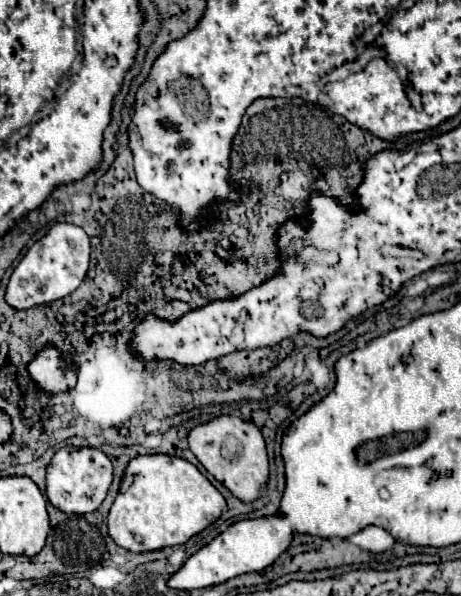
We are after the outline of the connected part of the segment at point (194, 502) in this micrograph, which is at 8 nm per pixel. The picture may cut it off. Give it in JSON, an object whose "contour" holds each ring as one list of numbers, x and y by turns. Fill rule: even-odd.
{"contour":[[142,455,134,457,122,477,118,497,110,507,108,531,116,545,132,551,154,551,186,543,216,521,226,507,222,493,186,459,176,455]]}

